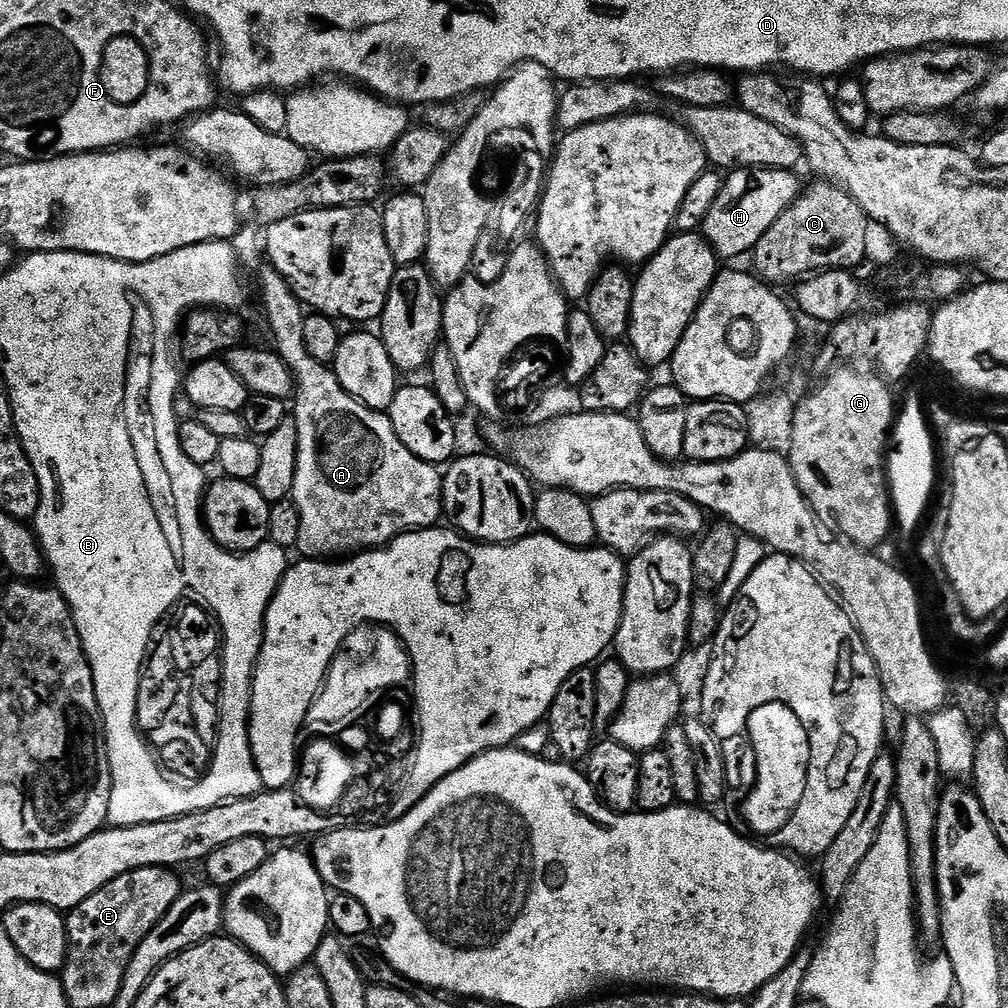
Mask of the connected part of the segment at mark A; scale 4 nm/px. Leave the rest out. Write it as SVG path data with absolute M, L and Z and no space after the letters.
M264 266L260 272L260 300L264 303L264 312L268 315L268 324L272 327L272 340L274 350L286 362L286 366L292 372L294 381L294 419L296 422L296 433L298 434L298 466L294 474L294 486L292 487L291 499L298 506L298 514L302 514L302 530L298 533L298 542L295 551L304 558L336 558L341 554L359 554L365 550L382 548L385 544L395 540L403 532L415 532L422 528L430 528L441 523L444 516L444 477L441 469L435 464L426 462L418 458L394 434L394 426L390 418L383 412L375 412L374 409L366 407L362 402L358 402L349 392L338 382L335 371L329 365L318 362L318 358L313 358L310 350L306 350L306 315L305 305L300 303L300 299L292 293L292 287L288 285L288 279L278 270L271 266Z

